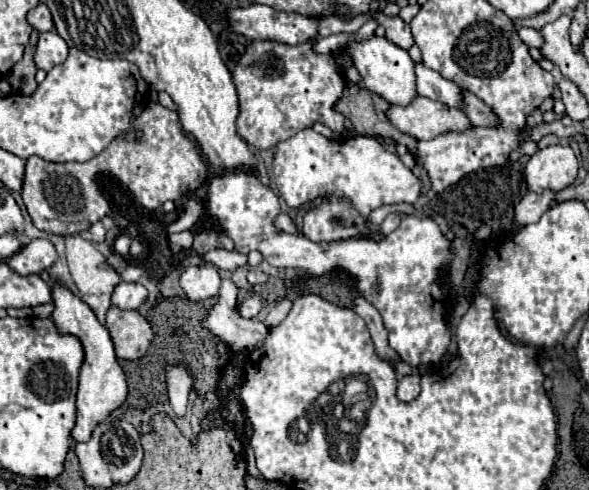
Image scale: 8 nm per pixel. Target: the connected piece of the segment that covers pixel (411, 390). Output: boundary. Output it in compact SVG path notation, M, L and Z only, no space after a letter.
M407 375L397 385L397 399L399 401L413 401L419 395L419 375Z

